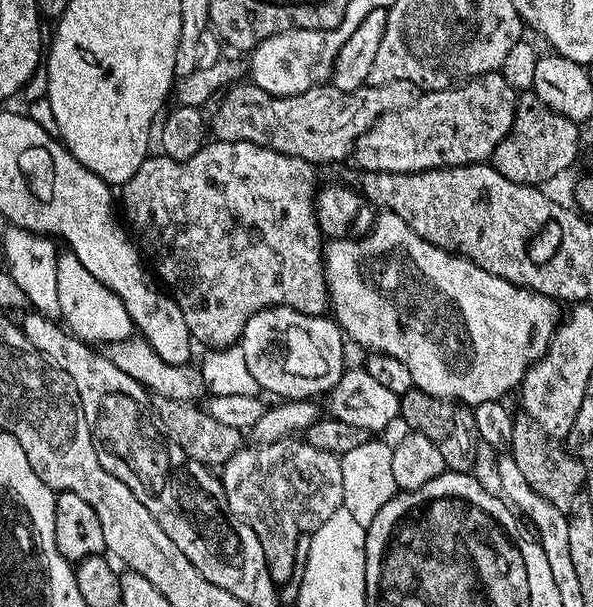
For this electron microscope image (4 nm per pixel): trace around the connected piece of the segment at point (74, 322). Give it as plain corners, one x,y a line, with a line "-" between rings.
70,253
61,254
58,258
58,305
60,306
59,318
66,324
67,330
86,343
111,345
133,336
132,318
130,313
126,313
126,305
122,305
119,297
110,289
106,289
102,281
86,273
86,265
82,265
82,261
78,261
78,257

